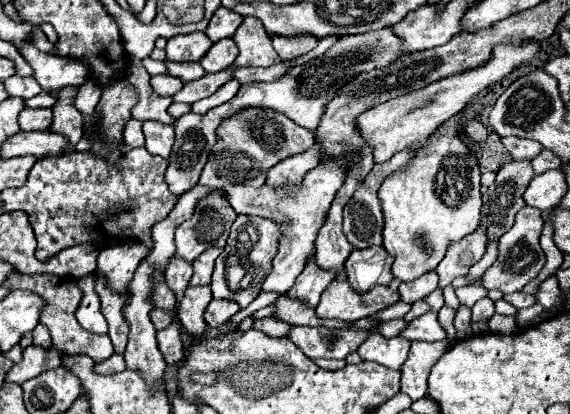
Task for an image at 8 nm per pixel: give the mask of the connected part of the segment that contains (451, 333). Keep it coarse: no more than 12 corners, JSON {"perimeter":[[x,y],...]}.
{"perimeter":[[444,305],[438,312],[438,320],[448,338],[456,340],[453,326],[455,311]]}

